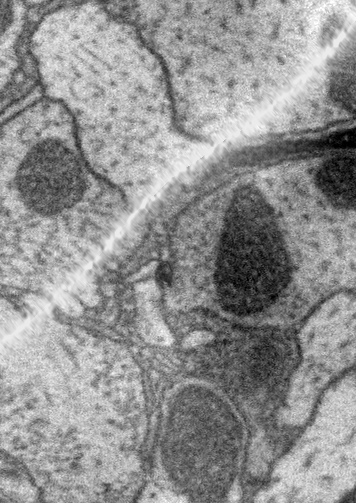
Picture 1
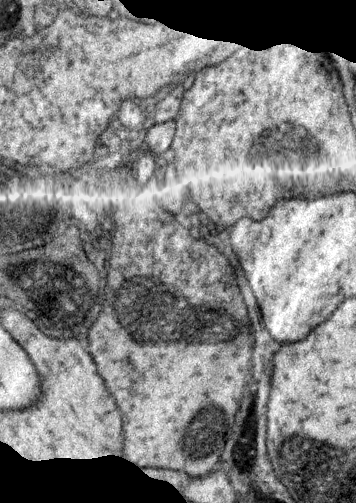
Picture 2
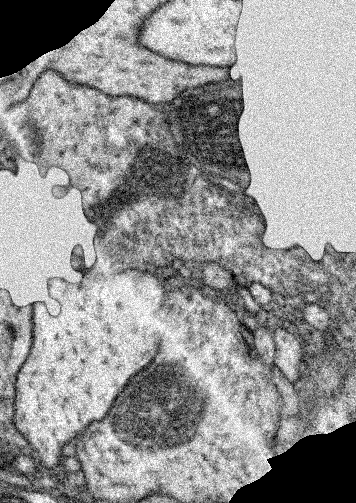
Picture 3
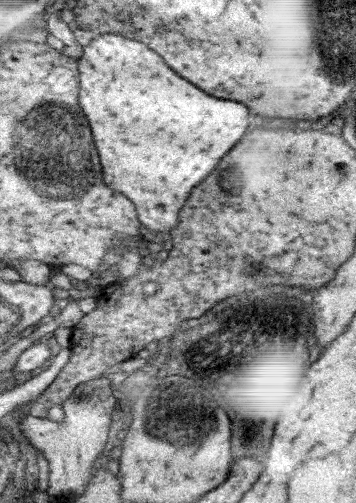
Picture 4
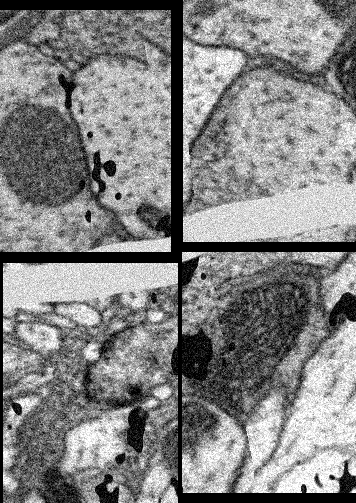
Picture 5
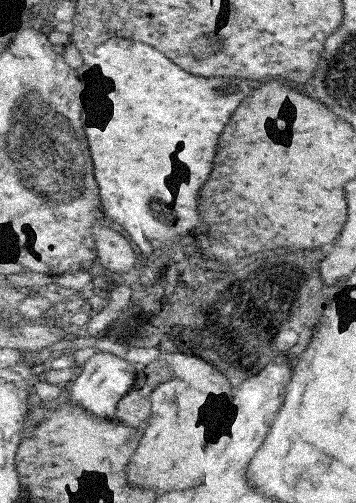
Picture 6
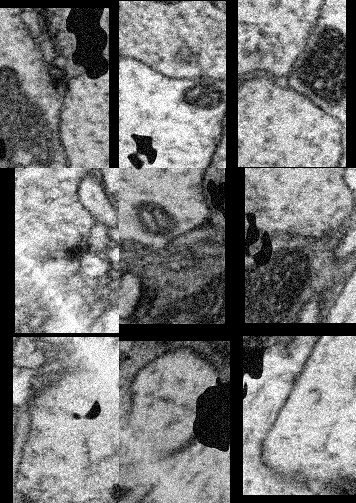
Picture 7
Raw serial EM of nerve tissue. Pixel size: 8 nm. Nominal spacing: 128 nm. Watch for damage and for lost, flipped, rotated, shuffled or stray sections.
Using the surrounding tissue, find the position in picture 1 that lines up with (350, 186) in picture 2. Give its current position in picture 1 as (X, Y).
(63, 119)

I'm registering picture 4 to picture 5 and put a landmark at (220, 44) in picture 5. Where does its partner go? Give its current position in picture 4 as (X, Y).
(225, 94)

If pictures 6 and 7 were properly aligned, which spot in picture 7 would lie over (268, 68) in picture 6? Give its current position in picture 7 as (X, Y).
(255, 74)

